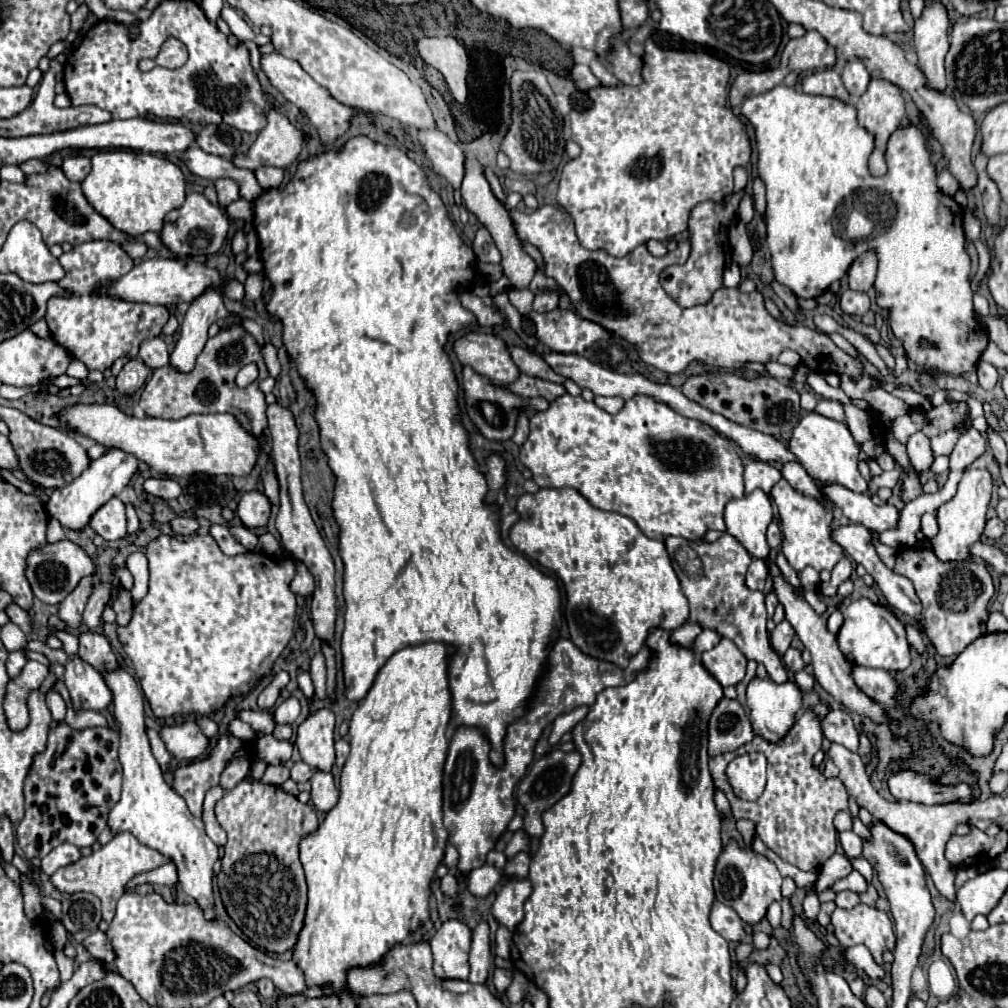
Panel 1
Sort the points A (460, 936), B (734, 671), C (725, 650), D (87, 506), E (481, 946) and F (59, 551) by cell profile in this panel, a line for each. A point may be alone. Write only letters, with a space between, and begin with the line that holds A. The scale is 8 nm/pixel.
A
B C
D
E
F

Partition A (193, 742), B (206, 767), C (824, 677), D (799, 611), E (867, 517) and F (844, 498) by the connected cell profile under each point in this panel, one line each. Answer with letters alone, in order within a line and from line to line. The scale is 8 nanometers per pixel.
A
B
C D
E F

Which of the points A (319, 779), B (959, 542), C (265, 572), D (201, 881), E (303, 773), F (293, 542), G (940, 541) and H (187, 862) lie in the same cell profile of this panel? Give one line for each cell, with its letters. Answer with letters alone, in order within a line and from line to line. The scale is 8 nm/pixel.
A
B G
C
D H
E
F

